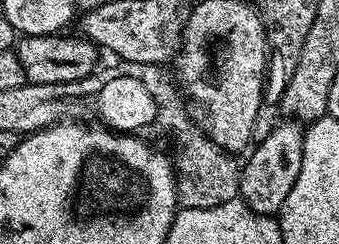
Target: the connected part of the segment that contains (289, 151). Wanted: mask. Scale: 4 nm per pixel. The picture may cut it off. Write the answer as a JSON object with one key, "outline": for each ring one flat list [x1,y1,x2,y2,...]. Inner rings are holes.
{"outline":[[289,118,283,119,274,127,272,134,268,134,264,142,254,144,252,151,245,157,246,164,244,160,238,173,238,195,256,214,274,216,281,212,284,198,288,198,292,186,296,186,296,174,300,174,303,135,301,123]]}

